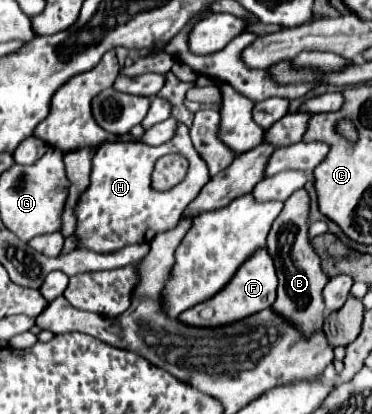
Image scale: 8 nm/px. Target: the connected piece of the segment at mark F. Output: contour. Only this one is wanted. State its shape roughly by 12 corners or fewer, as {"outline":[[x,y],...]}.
{"outline":[[256,252],[212,300],[182,312],[196,328],[220,328],[270,308],[274,262]]}

